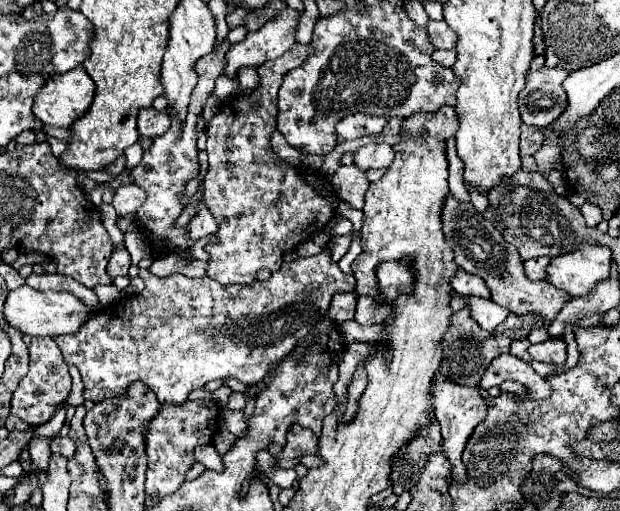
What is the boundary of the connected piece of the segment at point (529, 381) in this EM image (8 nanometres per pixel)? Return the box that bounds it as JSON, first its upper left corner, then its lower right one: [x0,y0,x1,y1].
[479,354,549,398]

